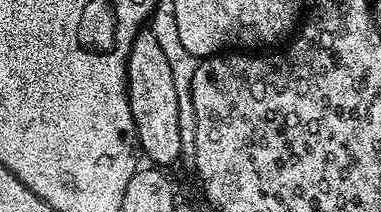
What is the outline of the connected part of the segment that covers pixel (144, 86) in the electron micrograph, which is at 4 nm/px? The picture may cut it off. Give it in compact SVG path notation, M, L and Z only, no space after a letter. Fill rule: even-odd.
M143 30L135 38L135 42L131 46L131 54L129 55L129 62L127 64L127 80L129 82L129 105L131 106L131 118L135 122L135 130L137 131L137 142L140 148L140 151L143 153L144 159L145 156L150 165L153 166L166 166L165 164L173 164L181 156L181 100L183 104L183 96L177 93L177 76L173 73L173 64L169 61L169 56L167 53L166 45L160 44L156 40L154 34L150 30Z

